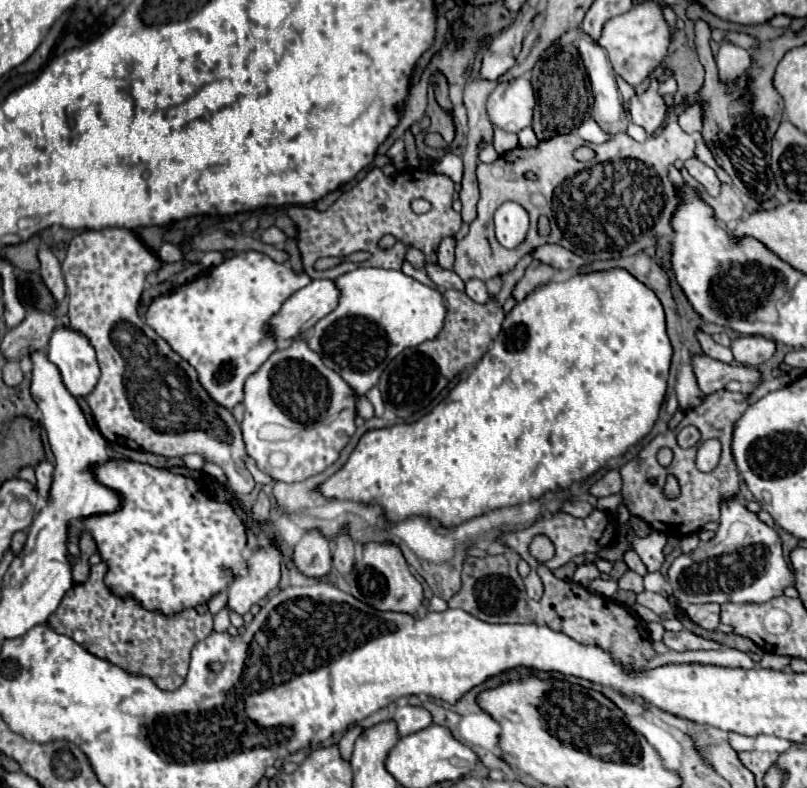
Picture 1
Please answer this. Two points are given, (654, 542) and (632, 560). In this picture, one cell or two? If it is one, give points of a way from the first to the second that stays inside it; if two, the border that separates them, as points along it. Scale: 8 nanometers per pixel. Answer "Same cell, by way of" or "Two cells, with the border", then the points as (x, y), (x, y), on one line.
Two cells, with the border (632, 549), (639, 555), (639, 558), (641, 559), (641, 562), (643, 562), (643, 564), (646, 566), (648, 573)

